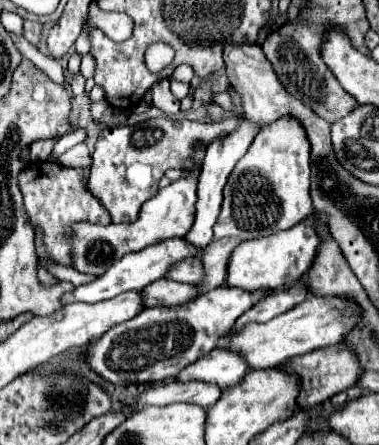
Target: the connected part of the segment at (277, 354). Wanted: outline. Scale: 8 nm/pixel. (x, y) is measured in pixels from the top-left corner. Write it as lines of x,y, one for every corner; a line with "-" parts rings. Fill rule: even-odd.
309,295
303,303
267,323
249,323
241,333
227,335
227,341
231,351
241,351
245,355
251,369
269,369
297,355
341,343
359,321
361,307
353,299

